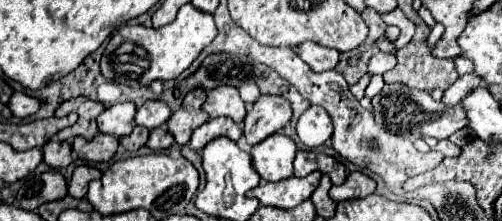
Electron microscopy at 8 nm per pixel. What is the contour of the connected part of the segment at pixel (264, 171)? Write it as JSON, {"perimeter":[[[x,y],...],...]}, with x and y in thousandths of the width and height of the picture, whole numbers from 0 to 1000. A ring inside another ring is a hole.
{"perimeter":[[[550,602],[522,647],[506,656],[498,683],[502,756],[526,819],[562,819],[582,801],[582,729],[590,701],[590,656],[566,602]]]}

